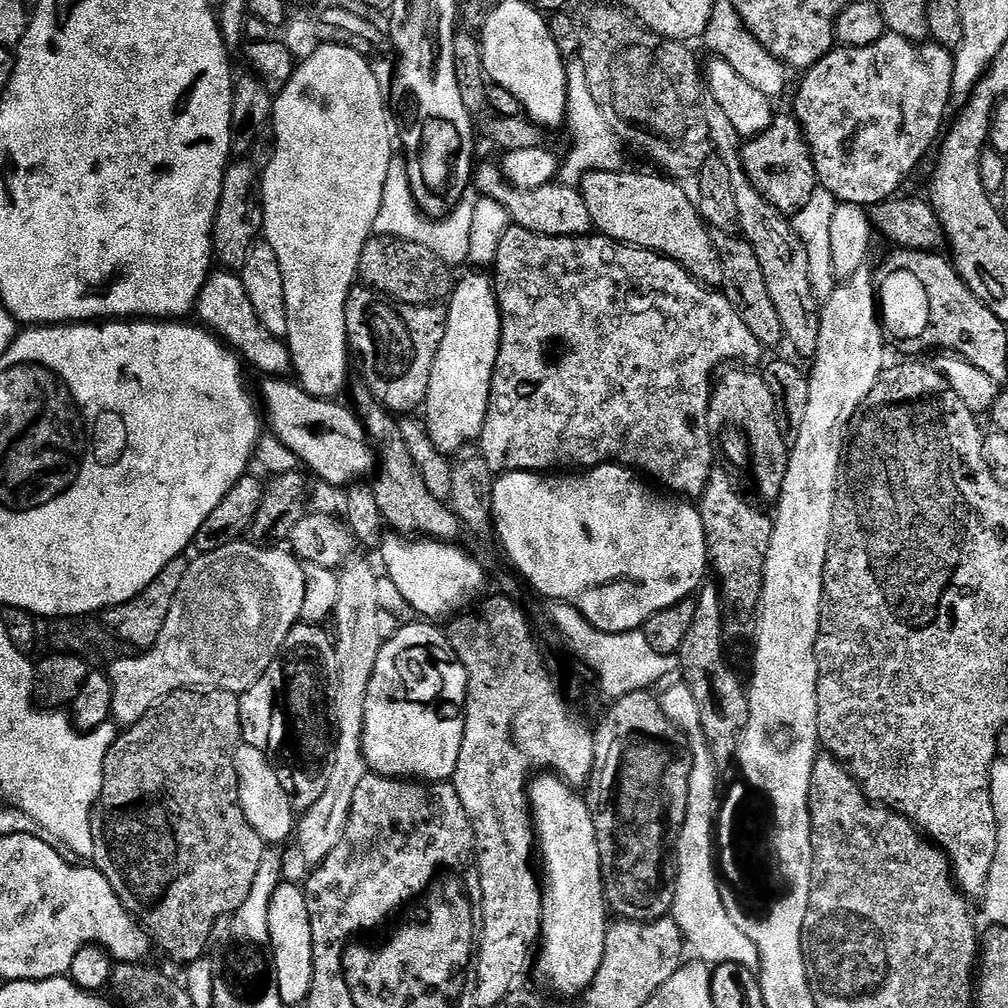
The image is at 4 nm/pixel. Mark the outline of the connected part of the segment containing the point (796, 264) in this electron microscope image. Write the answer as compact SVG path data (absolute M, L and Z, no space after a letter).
M719 110L711 113L709 122L710 137L719 141L716 152L728 163L734 178L734 196L738 198L740 215L739 231L758 254L758 262L762 262L766 288L770 290L770 298L774 302L774 310L778 310L778 318L782 318L784 340L792 343L792 348L798 355L815 357L818 350L822 300L816 285L812 283L808 250L796 233L793 221L785 213L779 212L748 179L742 159L742 138L738 130L734 130L734 122L730 122L730 118Z

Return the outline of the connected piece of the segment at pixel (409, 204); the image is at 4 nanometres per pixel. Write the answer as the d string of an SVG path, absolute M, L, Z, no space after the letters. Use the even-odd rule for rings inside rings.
M400 156L393 157L390 169L387 171L386 185L383 187L382 206L375 218L373 233L380 236L400 237L403 240L418 241L427 249L433 250L449 267L458 268L460 264L469 261L470 237L472 221L474 220L474 205L463 200L459 206L441 220L428 219L423 215L419 203L412 190L408 174L407 161Z

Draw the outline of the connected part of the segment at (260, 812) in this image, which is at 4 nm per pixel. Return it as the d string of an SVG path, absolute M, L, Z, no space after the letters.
M241 743L236 752L236 769L238 770L238 786L240 787L240 805L246 814L246 820L264 839L265 845L283 845L291 841L298 823L298 813L291 806L286 790L279 781L277 769L272 768L269 753L253 745Z

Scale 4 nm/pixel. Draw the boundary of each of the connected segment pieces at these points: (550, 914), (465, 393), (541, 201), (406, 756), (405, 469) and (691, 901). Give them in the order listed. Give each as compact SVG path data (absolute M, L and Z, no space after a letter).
M540 774L531 781L530 784L530 807L532 810L532 819L534 821L534 831L538 837L539 855L544 855L544 868L542 864L542 887L544 889L544 926L542 929L542 943L538 948L538 968L540 972L548 979L548 984L556 992L561 992L564 996L576 996L587 993L588 987L594 982L598 970L602 966L602 958L606 954L606 938L610 927L610 909L607 899L604 895L604 875L600 865L600 851L598 850L598 838L594 830L594 818L588 808L588 801L583 795L576 796L577 789L566 780L561 780L555 774Z
M464 276L455 281L452 295L446 301L446 334L438 354L434 358L434 370L430 374L430 386L422 405L422 413L428 419L428 436L440 452L456 452L467 440L479 441L488 417L488 404L492 401L494 366L500 353L500 302L498 288L493 277Z
M484 164L475 169L474 188L481 197L496 199L511 216L511 223L543 236L587 236L593 231L592 215L586 206L579 187L568 187L561 182L551 182L536 189L516 188L505 179L501 165Z
M408 622L397 630L397 644L389 643L386 651L378 654L378 666L374 666L374 678L370 682L370 694L366 696L366 726L364 727L364 757L369 769L378 776L403 778L409 782L448 782L458 766L458 750L462 750L464 737L464 707L468 701L468 671L456 658L456 651L450 646L447 635L439 627L428 622Z
M360 386L356 392L357 409L368 408L362 412L364 428L367 429L369 437L374 441L378 449L378 472L380 468L380 481L371 485L374 494L377 496L379 509L384 515L384 523L395 533L401 533L409 538L431 538L433 540L452 542L456 535L462 532L462 525L456 513L452 511L447 503L444 504L438 497L432 496L428 489L428 484L424 481L422 473L416 469L416 460L412 457L412 452L408 449L408 444L404 441L404 432L400 429L400 424L395 415L389 414L379 403L374 402L374 397L367 387Z
M687 682L680 684L669 683L668 689L660 696L660 705L666 715L677 724L685 733L688 743L691 745L693 754L693 772L690 774L689 784L689 809L686 811L684 827L679 829L680 841L676 844L676 852L680 855L680 877L674 880L676 891L676 901L673 902L671 915L682 931L687 945L696 951L695 955L709 966L717 964L737 964L746 966L747 969L757 971L760 965L760 951L754 944L752 938L748 938L738 930L738 925L730 918L727 908L722 900L722 884L718 879L718 844L712 841L712 835L716 832L716 812L718 816L718 784L716 788L716 771L718 765L715 756L712 755L712 748L708 744L708 739L704 736L704 728L700 725L700 710L698 702Z

